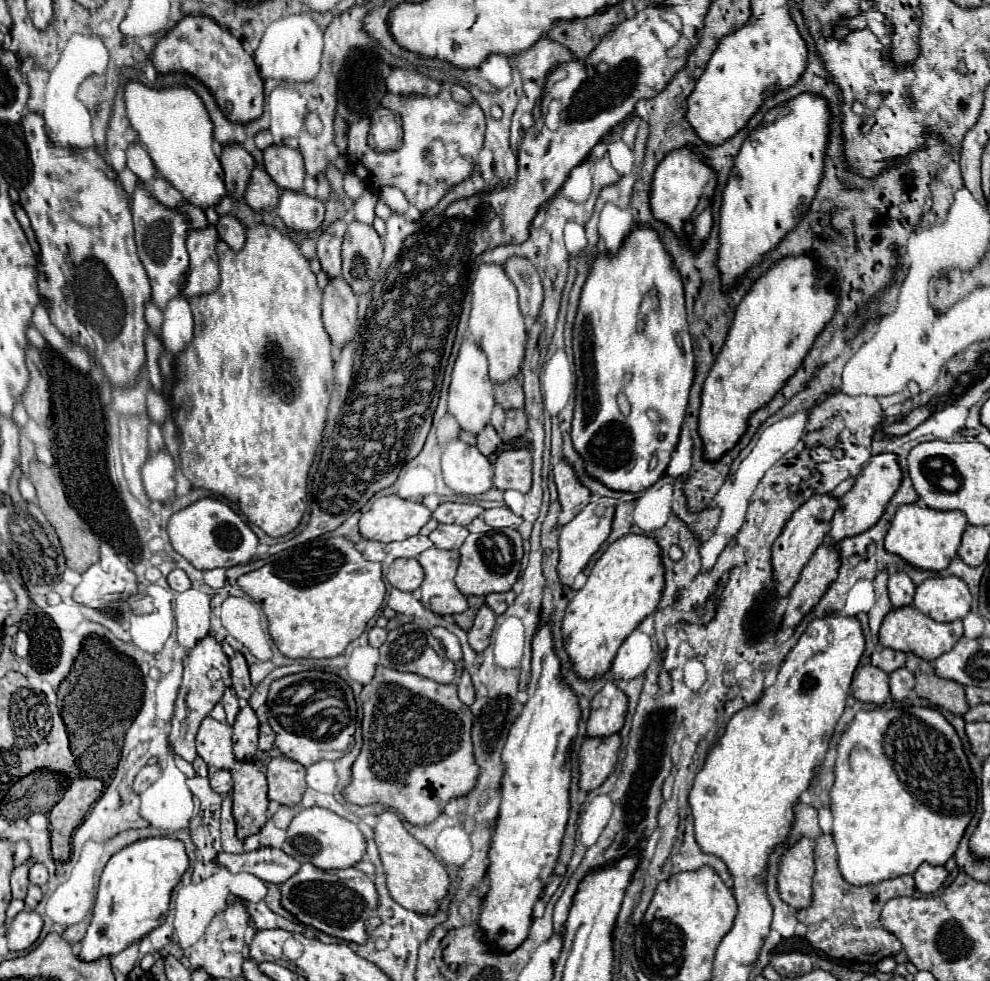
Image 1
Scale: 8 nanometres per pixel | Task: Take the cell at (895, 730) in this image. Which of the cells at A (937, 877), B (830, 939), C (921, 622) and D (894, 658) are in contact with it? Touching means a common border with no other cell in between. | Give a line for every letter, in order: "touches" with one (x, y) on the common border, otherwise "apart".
A: touches (927, 863)
B: touches (853, 883)
C: apart
D: apart

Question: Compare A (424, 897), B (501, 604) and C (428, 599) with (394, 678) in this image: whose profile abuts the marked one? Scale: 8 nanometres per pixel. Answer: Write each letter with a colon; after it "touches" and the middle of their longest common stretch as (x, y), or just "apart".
A: touches (396, 812)
B: apart
C: apart

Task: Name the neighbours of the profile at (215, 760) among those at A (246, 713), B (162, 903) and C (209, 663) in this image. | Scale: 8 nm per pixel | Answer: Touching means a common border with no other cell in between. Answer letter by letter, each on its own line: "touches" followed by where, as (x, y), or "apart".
A: touches (232, 744)
B: apart
C: touches (196, 733)

